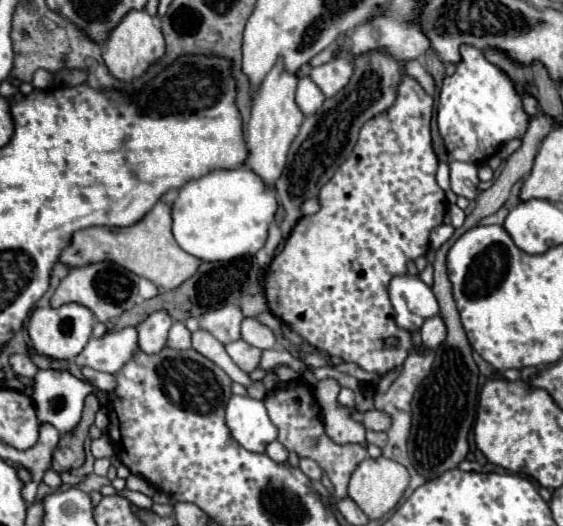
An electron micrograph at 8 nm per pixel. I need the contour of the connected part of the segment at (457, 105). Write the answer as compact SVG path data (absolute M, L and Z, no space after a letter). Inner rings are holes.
M461 45L461 61L455 73L443 79L437 101L437 127L449 159L483 163L493 157L505 141L523 137L527 125L529 115L523 111L515 81L497 65L489 63L481 49Z

